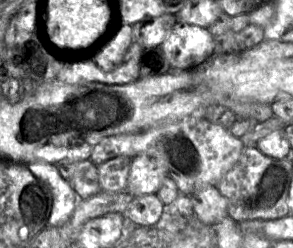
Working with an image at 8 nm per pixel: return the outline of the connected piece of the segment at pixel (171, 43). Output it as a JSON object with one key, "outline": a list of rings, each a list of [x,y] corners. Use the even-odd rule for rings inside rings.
{"outline":[[[178,22],[160,47],[171,70],[186,70],[214,55],[214,36],[207,28]]]}

